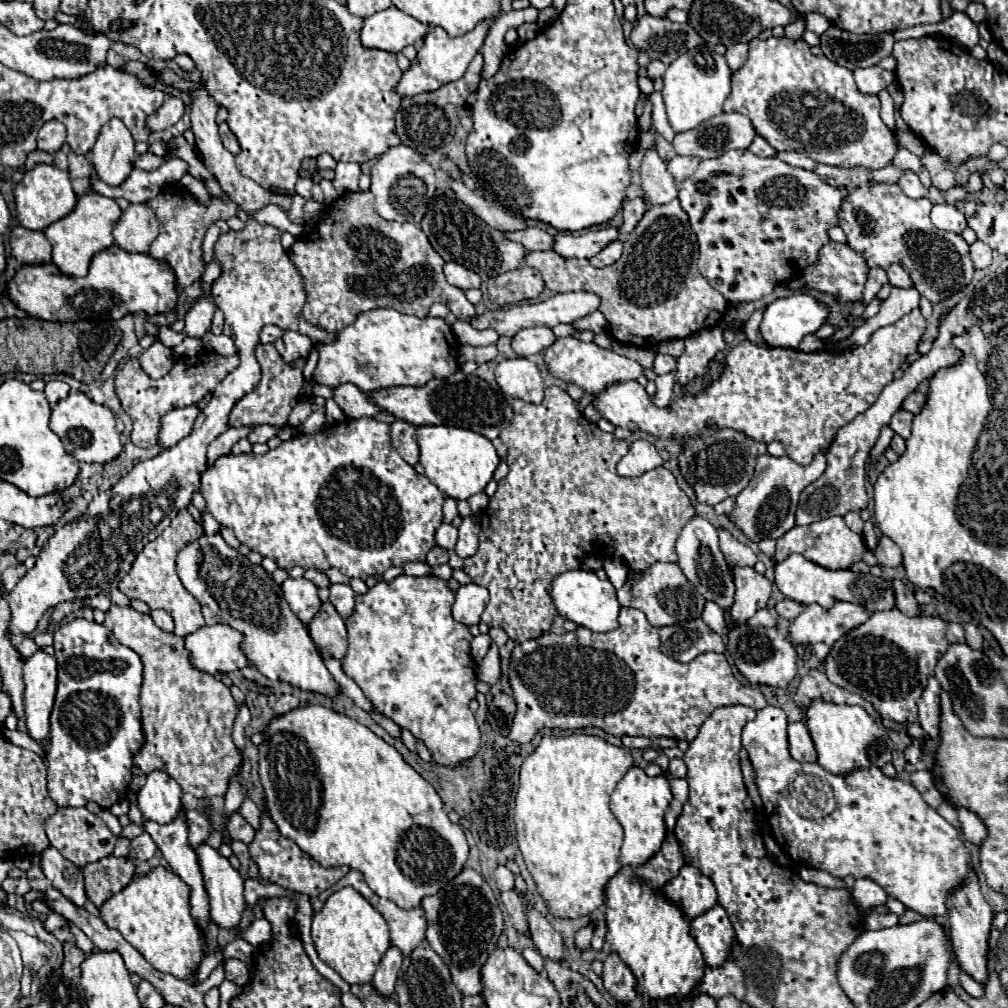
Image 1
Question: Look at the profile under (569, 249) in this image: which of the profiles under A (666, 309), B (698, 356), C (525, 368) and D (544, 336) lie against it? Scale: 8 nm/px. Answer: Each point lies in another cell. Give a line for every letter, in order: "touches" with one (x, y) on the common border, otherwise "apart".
A: touches (569, 257)
B: apart
C: apart
D: apart

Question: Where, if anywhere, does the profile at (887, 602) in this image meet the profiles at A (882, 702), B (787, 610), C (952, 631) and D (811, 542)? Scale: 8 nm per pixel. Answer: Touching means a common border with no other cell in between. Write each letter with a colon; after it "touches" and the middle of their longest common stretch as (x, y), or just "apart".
A: touches (883, 610)
B: touches (795, 600)
C: apart
D: touches (813, 561)

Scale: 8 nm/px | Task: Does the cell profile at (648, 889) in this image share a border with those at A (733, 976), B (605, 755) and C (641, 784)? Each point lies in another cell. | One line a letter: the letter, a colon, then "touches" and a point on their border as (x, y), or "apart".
A: touches (698, 982)
B: touches (606, 884)
C: touches (650, 858)

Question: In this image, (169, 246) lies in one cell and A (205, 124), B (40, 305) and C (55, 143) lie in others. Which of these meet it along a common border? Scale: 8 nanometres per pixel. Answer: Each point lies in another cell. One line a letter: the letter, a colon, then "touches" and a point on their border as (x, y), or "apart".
A: touches (232, 199)
B: touches (169, 266)
C: apart

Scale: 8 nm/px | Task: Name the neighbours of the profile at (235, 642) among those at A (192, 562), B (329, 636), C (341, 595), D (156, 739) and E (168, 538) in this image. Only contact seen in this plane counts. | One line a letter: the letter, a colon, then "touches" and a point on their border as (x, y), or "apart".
A: touches (239, 632)
B: apart
C: apart
D: touches (192, 662)
E: touches (195, 630)

